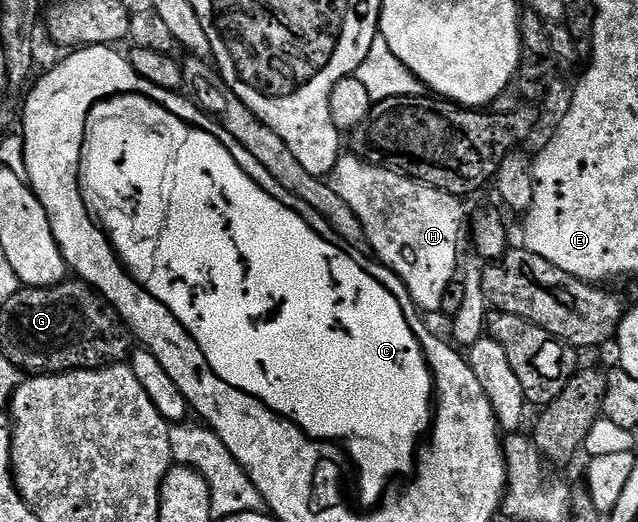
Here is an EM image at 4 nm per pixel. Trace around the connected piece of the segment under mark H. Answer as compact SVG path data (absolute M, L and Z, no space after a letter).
M342 155L336 160L336 166L330 174L330 184L338 191L338 195L342 195L342 199L346 199L350 211L358 215L358 223L362 223L368 249L374 254L375 260L400 276L417 309L425 314L439 314L442 295L458 273L456 260L460 257L460 224L464 221L461 198L402 173L383 169L381 165L372 165L355 155Z

